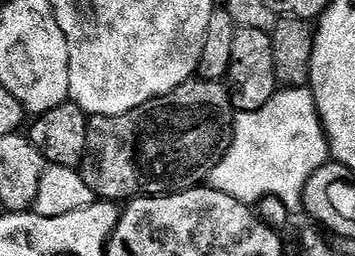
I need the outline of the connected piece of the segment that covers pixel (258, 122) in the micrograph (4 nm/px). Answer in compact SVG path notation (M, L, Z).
M271 99L262 109L243 112L244 144L240 151L244 154L244 171L236 175L241 187L238 195L249 205L256 205L259 199L269 195L284 203L286 210L299 212L304 205L306 181L310 181L314 172L329 162L328 137L319 121L300 123L299 117L292 111L286 112L280 123L276 123L270 112L277 105L277 100Z

